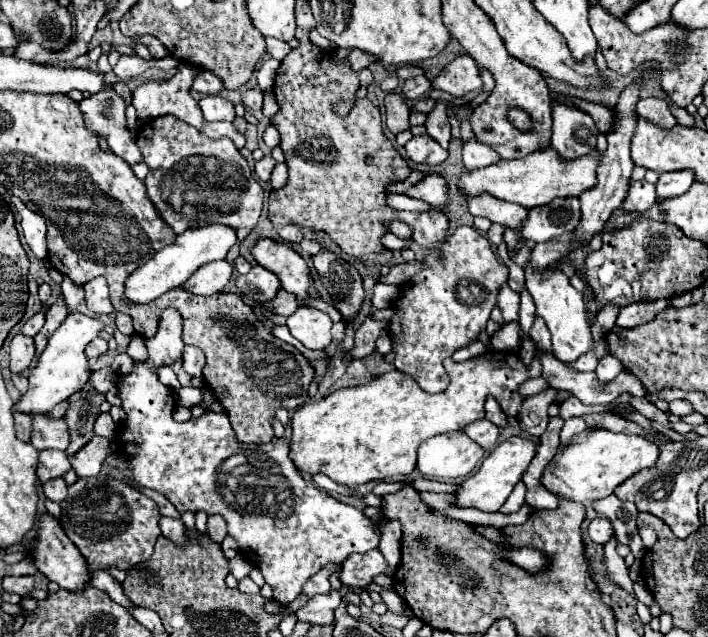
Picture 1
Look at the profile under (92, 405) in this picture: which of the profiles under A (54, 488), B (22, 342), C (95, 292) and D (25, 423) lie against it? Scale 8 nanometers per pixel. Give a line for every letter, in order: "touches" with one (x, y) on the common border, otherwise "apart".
A: apart
B: apart
C: apart
D: apart

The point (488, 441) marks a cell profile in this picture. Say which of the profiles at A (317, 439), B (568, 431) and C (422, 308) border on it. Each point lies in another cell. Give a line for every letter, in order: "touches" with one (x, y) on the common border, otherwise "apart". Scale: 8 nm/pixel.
A: touches (472, 422)
B: apart
C: apart

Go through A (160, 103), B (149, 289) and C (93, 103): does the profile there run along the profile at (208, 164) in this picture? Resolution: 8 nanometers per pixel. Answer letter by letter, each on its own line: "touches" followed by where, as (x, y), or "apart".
A: touches (175, 116)
B: touches (213, 223)
C: touches (138, 146)

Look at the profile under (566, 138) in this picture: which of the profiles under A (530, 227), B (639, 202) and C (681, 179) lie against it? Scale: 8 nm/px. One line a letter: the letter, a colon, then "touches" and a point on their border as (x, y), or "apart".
A: apart
B: apart
C: apart

